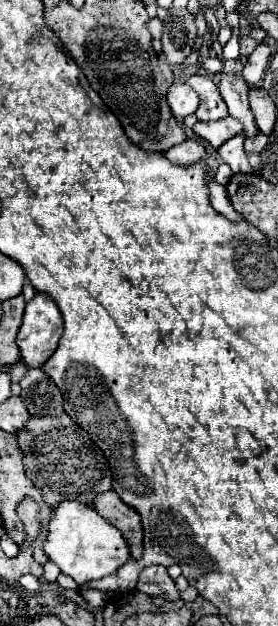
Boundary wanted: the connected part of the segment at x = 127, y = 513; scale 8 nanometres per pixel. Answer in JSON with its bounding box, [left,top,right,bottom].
[94,490,144,560]

